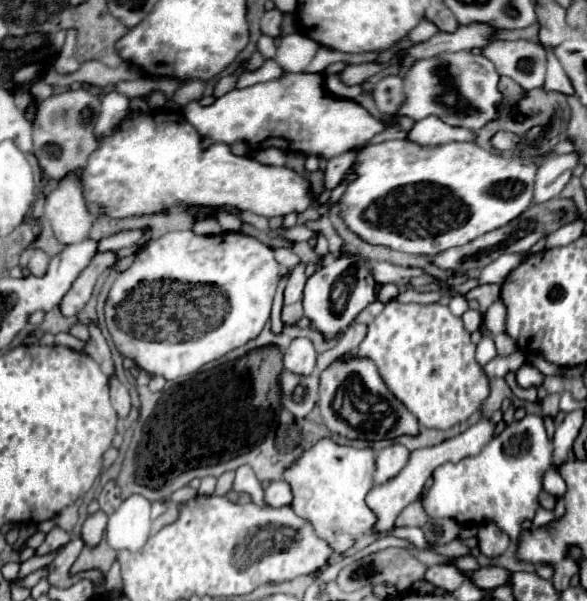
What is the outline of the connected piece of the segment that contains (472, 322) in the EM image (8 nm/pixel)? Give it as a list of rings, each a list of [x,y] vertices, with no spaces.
[[[467,310],[467,312],[461,316],[461,320],[463,320],[463,324],[465,324],[465,328],[467,328],[469,332],[475,332],[475,330],[479,328],[481,314],[479,314],[479,310]]]

